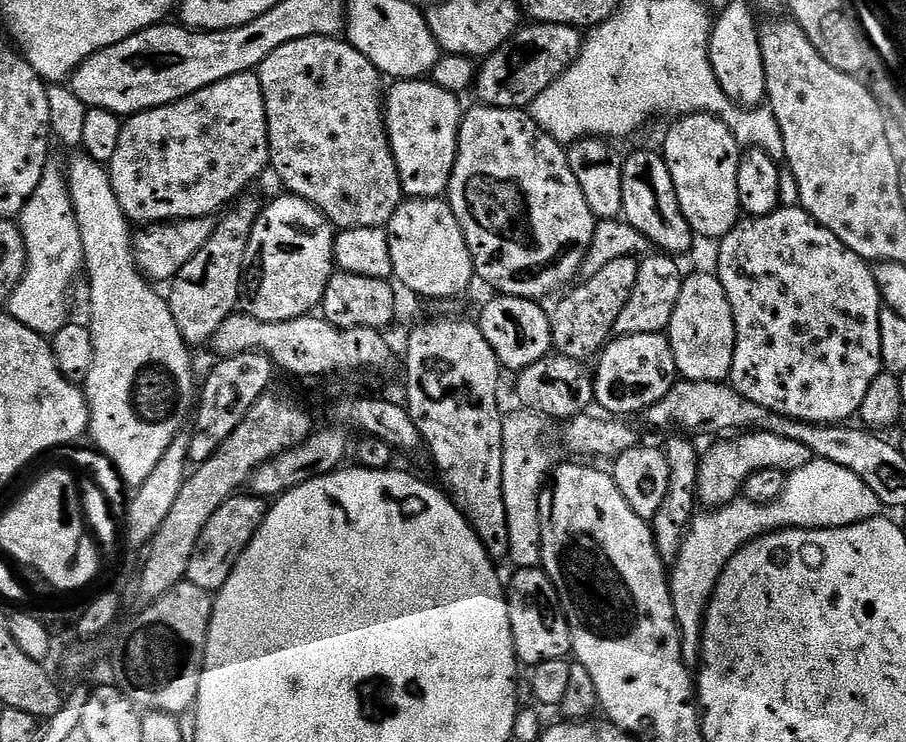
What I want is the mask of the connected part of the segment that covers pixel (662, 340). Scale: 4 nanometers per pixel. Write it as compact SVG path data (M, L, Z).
M655 332L654 334L634 334L633 336L616 336L604 345L594 368L594 400L601 404L605 413L616 418L632 418L635 412L647 413L659 400L664 398L672 385L678 379L676 363L672 347L668 345L667 335Z

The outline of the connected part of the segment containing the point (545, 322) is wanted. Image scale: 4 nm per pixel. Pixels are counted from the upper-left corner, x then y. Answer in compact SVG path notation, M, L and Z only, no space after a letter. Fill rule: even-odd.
M493 295L493 300L480 312L478 323L480 333L490 342L497 360L505 369L513 368L519 370L538 362L543 356L549 355L553 351L552 347L552 321L547 311L540 309L541 305L534 300L523 300L517 296Z

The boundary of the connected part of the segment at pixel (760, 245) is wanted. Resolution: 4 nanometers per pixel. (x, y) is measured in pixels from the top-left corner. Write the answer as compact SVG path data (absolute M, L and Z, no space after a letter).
M781 206L769 216L741 219L736 227L719 241L720 253L716 256L715 275L719 276L726 290L726 298L730 302L730 310L734 314L736 327L736 345L734 346L734 362L730 383L739 396L745 396L750 402L768 408L780 416L788 416L791 420L802 420L810 424L836 426L859 413L862 398L866 398L866 390L870 390L870 382L882 371L880 362L880 335L878 334L878 318L882 301L878 286L869 261L861 258L854 250L847 248L830 230L813 220L803 208Z

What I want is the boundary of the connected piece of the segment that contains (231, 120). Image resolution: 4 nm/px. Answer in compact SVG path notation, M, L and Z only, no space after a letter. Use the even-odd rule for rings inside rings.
M250 71L214 82L214 86L206 86L173 104L127 117L122 123L122 138L118 138L110 175L114 194L129 221L141 220L141 225L155 226L161 222L193 220L195 216L219 213L241 195L239 192L247 184L254 183L264 168L266 172L269 164L268 123L262 86L259 75Z

